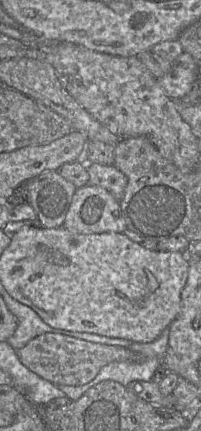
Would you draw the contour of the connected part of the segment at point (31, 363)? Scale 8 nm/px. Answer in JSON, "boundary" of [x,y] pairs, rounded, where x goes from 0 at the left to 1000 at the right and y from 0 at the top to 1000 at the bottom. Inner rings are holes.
{"boundary":[[[219,773],[80,812],[95,835],[149,861],[279,896],[403,896],[463,882],[498,856],[557,840],[667,838],[682,826],[637,807],[418,791],[388,784]]]}

